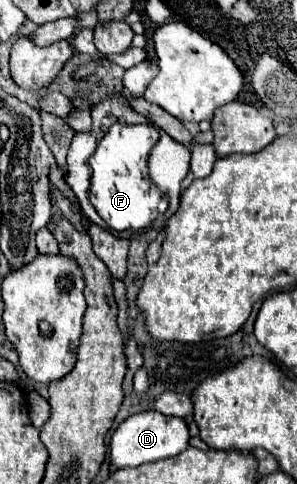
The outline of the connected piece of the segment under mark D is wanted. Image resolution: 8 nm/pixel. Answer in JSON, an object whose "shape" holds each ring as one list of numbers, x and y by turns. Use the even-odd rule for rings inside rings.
{"shape":[[143,411,127,417,111,437,111,465,115,467,139,467,143,463,177,457,189,447,189,427,181,417,167,417,159,411]]}

